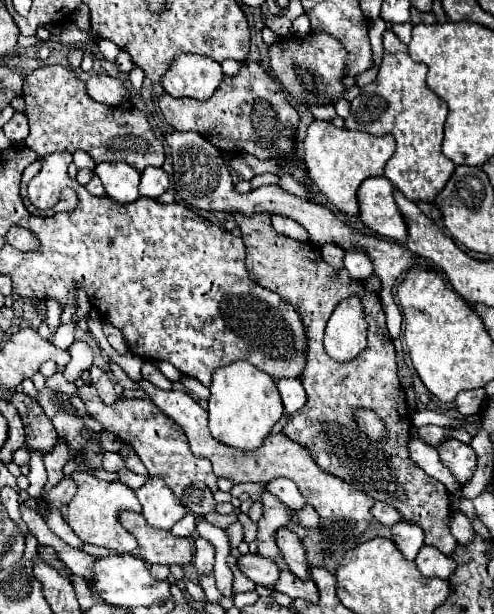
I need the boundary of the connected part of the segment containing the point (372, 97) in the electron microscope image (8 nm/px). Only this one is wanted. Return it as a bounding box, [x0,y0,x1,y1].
[345,31,455,201]

